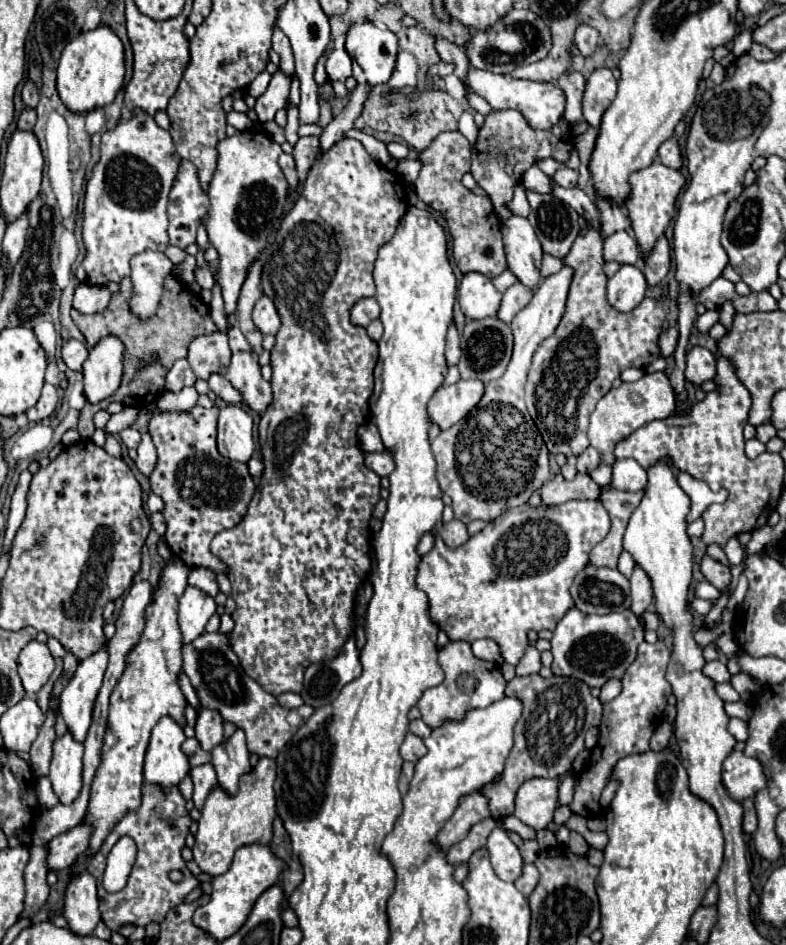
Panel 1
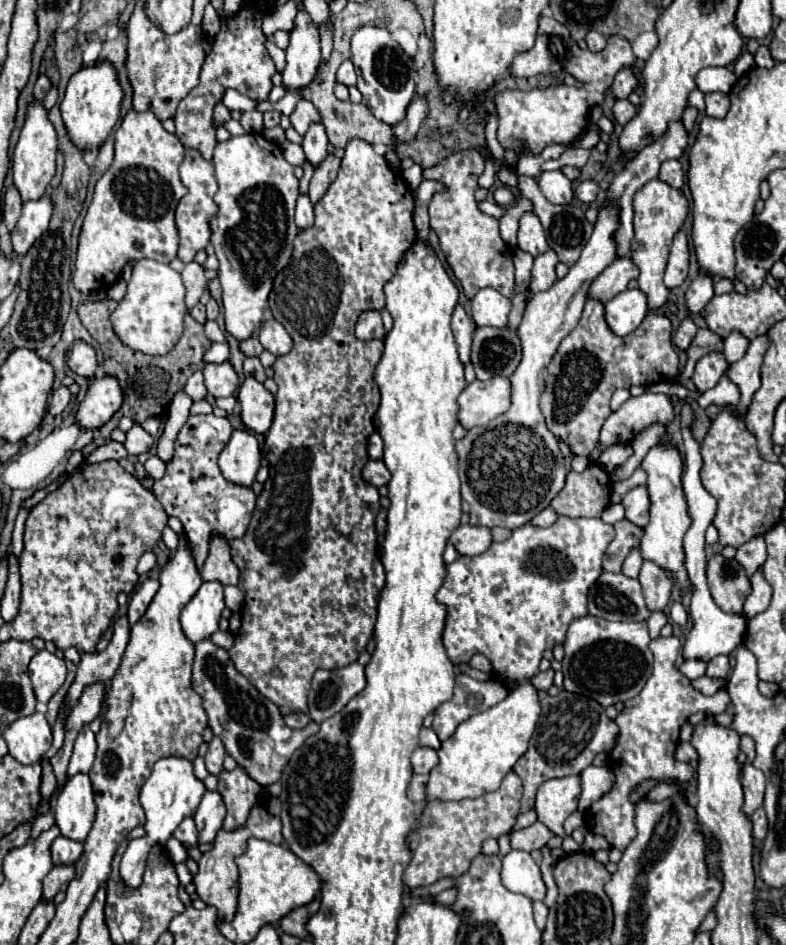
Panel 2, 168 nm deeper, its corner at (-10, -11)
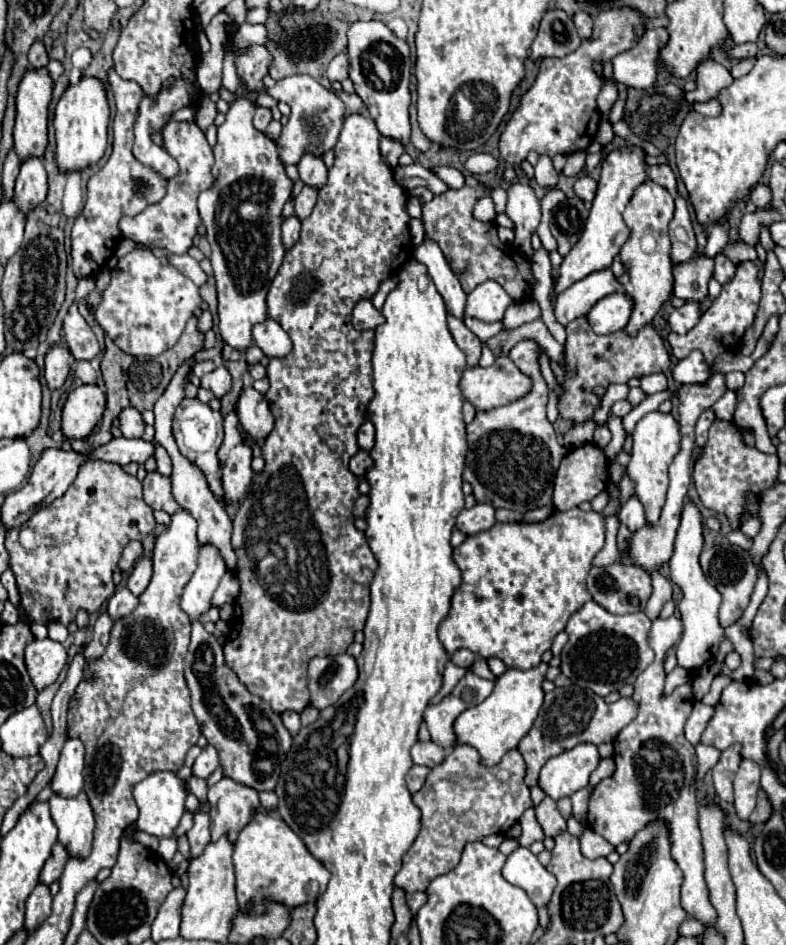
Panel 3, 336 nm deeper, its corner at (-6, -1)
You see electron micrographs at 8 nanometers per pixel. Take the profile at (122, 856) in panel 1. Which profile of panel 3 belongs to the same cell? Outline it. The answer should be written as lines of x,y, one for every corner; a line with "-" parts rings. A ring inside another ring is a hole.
154,772
148,778
144,778
142,782
136,784
134,788
134,800
140,808
140,816
136,820
138,828
142,832
150,832
152,836
158,838
160,846
158,846
158,854
162,856
162,860
170,862
174,852
176,852
176,838
174,838
174,830
184,814
184,800
186,800
186,790
182,786
182,780
176,776
176,772

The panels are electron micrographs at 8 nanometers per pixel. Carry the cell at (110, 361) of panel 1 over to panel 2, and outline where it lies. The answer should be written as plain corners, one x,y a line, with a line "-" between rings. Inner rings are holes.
104,376
104,378
94,378
94,380
90,380
90,388
88,388
88,392
86,392
86,396
84,396
84,400
80,402
80,408
78,408
78,424
82,426
82,428
100,428
102,424
106,424
112,416
114,416
114,412
122,406
122,386
118,386
118,378
114,378
114,376

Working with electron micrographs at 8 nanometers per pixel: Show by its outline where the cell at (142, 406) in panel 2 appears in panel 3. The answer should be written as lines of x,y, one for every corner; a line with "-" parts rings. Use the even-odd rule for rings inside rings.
192,316
180,336
180,340
176,342
176,346
172,346
170,350
162,352
160,356
156,358
134,358
134,356
128,356
124,354
108,336
106,336
106,352
104,352
104,358
102,358
102,364
100,364
100,370
102,370
102,378
104,378
104,384
106,384
106,398
108,398
108,404
106,404
106,412
104,412
104,418
100,422
100,428
94,432
94,436
86,438
86,440
80,440
80,442
72,442
72,450
78,452
78,454
90,454
94,452
94,448
110,442
112,434
110,432
104,432
104,426
110,428
112,420
120,414
122,408
128,408
128,406
134,406
138,408
140,412
144,410
152,410
154,406
154,400
158,400
158,396
162,396
162,392
166,390
166,384
170,382
170,376
174,376
174,372
178,370
178,366
186,360
186,358
192,358
198,350
202,350
202,344
204,344
204,334
198,332
196,328
196,316

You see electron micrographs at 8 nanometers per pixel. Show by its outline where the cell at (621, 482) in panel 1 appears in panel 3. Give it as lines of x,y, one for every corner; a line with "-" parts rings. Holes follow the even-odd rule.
630,496
630,500
622,506
620,510
620,522
628,526
628,530
634,534
638,528
642,528
646,524
646,514
644,514
644,506
636,496

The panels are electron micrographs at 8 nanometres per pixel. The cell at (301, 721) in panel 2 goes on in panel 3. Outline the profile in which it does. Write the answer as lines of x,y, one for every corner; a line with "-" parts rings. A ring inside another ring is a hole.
284,712
280,718
282,718
282,724
286,726
286,730
288,730
292,736
296,736
298,730
300,730
300,716
298,716
296,712

